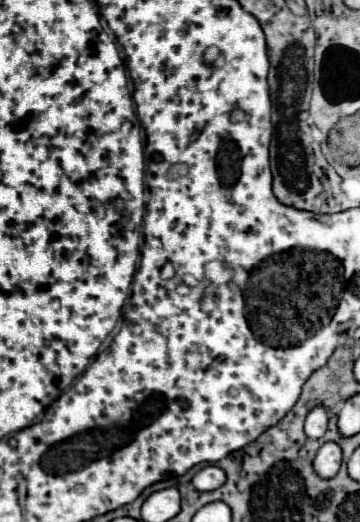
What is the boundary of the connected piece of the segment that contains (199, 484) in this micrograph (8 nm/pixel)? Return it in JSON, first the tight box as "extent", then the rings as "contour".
{"extent":[193,465,225,491],"contour":[[[209,465],[209,467],[203,467],[195,477],[193,477],[193,485],[197,491],[213,491],[217,487],[221,487],[225,483],[225,471],[215,467],[215,465]]]}

